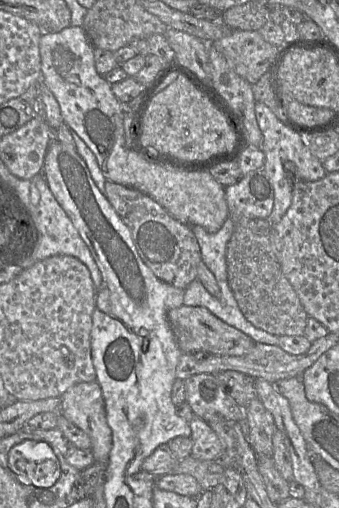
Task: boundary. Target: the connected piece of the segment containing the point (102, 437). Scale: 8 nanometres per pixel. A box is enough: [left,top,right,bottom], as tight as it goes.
[59,381,112,461]

